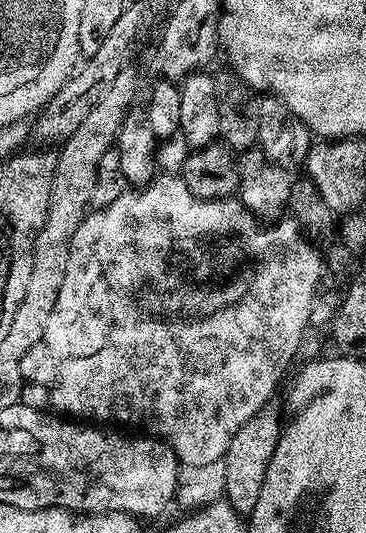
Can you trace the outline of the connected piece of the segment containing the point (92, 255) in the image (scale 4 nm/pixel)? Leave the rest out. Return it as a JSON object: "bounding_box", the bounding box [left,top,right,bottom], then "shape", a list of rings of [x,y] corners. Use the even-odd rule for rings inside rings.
{"bounding_box":[21,175,325,466],"shape":[[[156,175],[150,184],[142,185],[138,190],[128,190],[121,194],[121,198],[117,198],[117,202],[113,202],[108,208],[97,208],[88,211],[83,217],[81,226],[77,226],[77,230],[71,239],[71,249],[69,250],[69,266],[65,266],[65,282],[61,282],[61,294],[57,294],[57,302],[53,305],[53,314],[49,314],[49,322],[45,322],[45,334],[43,340],[37,342],[37,346],[33,346],[25,354],[25,358],[21,358],[21,374],[24,381],[28,384],[36,384],[37,386],[45,386],[49,390],[49,398],[51,399],[51,408],[56,413],[62,414],[67,418],[78,418],[83,422],[103,422],[99,420],[115,420],[119,419],[123,424],[136,424],[137,427],[143,428],[144,433],[150,434],[152,437],[158,438],[164,444],[168,444],[175,452],[175,456],[182,466],[202,466],[208,462],[217,462],[222,460],[225,453],[229,450],[229,442],[233,442],[233,434],[237,434],[237,430],[241,430],[241,426],[245,426],[245,422],[249,422],[249,418],[253,418],[253,414],[257,414],[261,409],[268,407],[271,395],[275,392],[275,387],[283,380],[283,375],[287,372],[287,367],[291,364],[291,359],[299,352],[299,347],[303,344],[303,335],[309,331],[310,310],[317,293],[320,291],[319,279],[325,275],[325,260],[311,244],[298,221],[294,218],[280,218],[274,222],[263,223],[258,216],[243,205],[243,201],[238,198],[228,198],[226,200],[202,200],[197,198],[189,190],[189,186],[185,186],[182,175],[163,176]]]}

